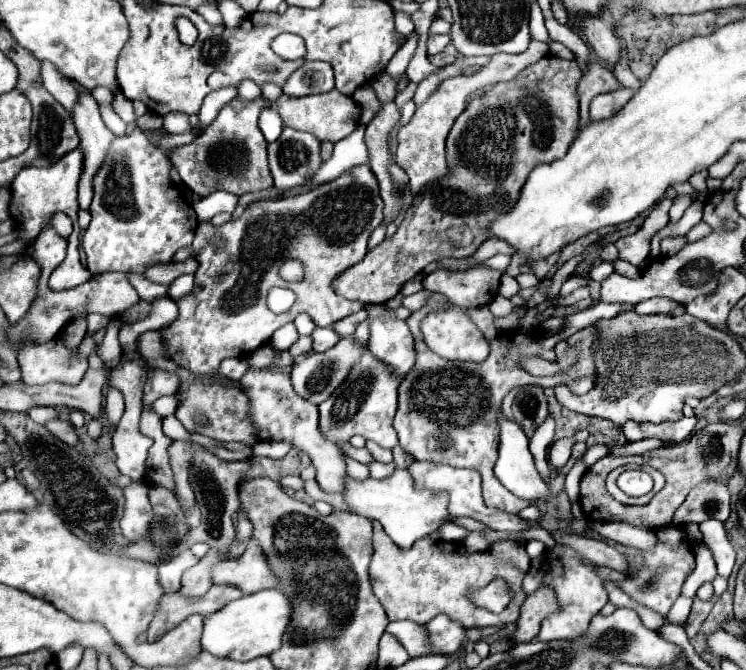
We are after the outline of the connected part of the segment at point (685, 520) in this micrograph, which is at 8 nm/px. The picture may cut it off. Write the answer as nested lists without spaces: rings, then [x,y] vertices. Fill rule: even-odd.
[[[708,480],[704,484],[696,484],[696,488],[692,488],[692,492],[688,494],[688,498],[684,500],[684,504],[676,510],[674,514],[674,520],[670,526],[686,526],[686,524],[700,524],[704,520],[710,520],[710,518],[716,518],[720,522],[724,522],[726,518],[730,516],[730,490],[728,490],[728,484],[720,484],[718,480]]]

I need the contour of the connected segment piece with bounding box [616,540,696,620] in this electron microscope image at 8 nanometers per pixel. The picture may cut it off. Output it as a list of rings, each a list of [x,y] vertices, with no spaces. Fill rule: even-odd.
[[[656,540],[652,550],[640,550],[634,546],[624,546],[624,556],[628,560],[628,570],[622,572],[622,578],[616,580],[616,586],[622,592],[626,592],[632,600],[636,600],[636,602],[644,604],[646,608],[658,612],[666,620],[674,600],[680,596],[680,590],[682,590],[686,576],[696,566],[694,550],[670,550],[670,546]]]

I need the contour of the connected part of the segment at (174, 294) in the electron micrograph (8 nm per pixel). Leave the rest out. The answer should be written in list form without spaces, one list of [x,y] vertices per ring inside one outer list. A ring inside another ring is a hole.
[[[188,274],[188,276],[180,276],[176,278],[172,284],[170,284],[170,290],[168,290],[168,296],[170,298],[180,298],[180,296],[186,296],[190,290],[192,290],[192,284],[194,284],[194,276]]]

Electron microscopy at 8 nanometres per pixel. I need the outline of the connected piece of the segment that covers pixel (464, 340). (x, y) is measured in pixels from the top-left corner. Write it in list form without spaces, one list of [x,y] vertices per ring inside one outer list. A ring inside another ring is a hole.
[[[472,268],[468,272],[448,272],[448,270],[434,270],[424,278],[424,290],[428,292],[440,292],[448,300],[448,306],[442,310],[436,310],[428,314],[422,320],[422,336],[428,348],[436,352],[438,356],[444,356],[446,360],[470,360],[470,362],[482,362],[490,354],[490,346],[482,332],[474,326],[470,316],[466,314],[470,308],[478,308],[494,300],[500,286],[500,270],[488,270],[488,268]]]

